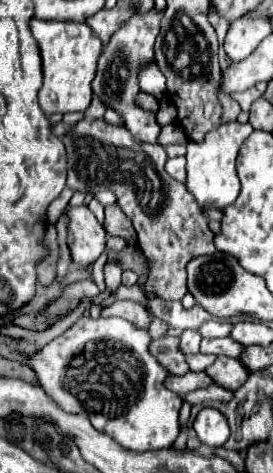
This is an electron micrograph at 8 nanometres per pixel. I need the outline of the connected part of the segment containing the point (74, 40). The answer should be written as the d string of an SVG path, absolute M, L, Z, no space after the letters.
M32 19L32 35L38 41L42 55L44 85L38 93L38 101L46 115L50 113L70 113L86 111L92 101L92 81L98 65L98 55L102 53L102 41L86 23L66 23L66 21L40 21Z

